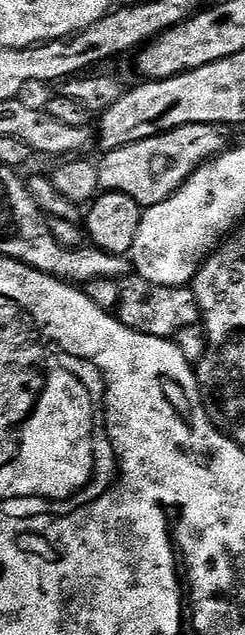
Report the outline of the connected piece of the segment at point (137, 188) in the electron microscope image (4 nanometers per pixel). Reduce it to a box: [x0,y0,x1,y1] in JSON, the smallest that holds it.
[99,123,225,209]

